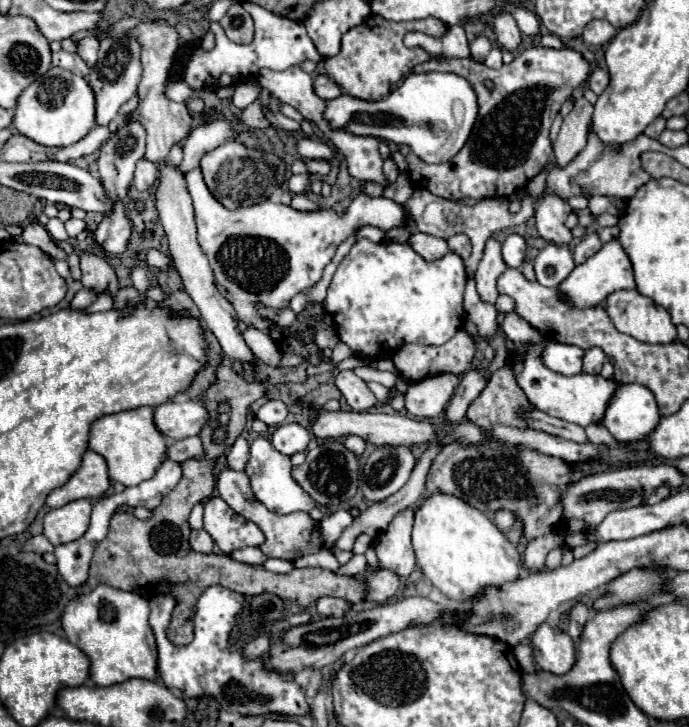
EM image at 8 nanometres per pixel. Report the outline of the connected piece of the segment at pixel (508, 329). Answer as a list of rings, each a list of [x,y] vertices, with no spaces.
[[[516,312],[504,314],[504,320],[502,320],[500,328],[512,342],[536,342],[536,340],[542,340],[540,332],[536,332],[536,328],[532,328]]]

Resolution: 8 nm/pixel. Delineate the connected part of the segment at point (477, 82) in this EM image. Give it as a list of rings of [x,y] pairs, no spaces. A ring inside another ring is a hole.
[[[532,46],[498,70],[492,70],[474,58],[452,58],[420,64],[414,72],[454,72],[464,76],[478,96],[478,118],[464,148],[444,164],[424,164],[408,146],[400,146],[400,152],[408,160],[410,182],[414,188],[424,188],[448,200],[480,200],[502,194],[510,196],[540,172],[552,154],[552,142],[548,138],[550,124],[560,106],[582,82],[586,82],[590,70],[582,54],[572,48],[552,50]],[[486,78],[494,82],[494,90],[488,90],[482,84]]]

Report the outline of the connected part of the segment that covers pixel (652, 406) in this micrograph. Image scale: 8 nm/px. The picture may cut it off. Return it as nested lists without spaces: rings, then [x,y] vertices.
[[[620,384],[602,416],[602,424],[622,444],[644,440],[658,422],[656,400],[652,400],[652,392],[640,388],[640,384]]]

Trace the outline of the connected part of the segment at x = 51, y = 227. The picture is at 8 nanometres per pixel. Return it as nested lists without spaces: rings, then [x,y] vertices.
[[[52,218],[52,220],[46,224],[46,230],[48,230],[48,234],[52,236],[52,240],[56,240],[56,242],[68,240],[66,228],[64,228],[64,224],[62,224],[58,218]]]

